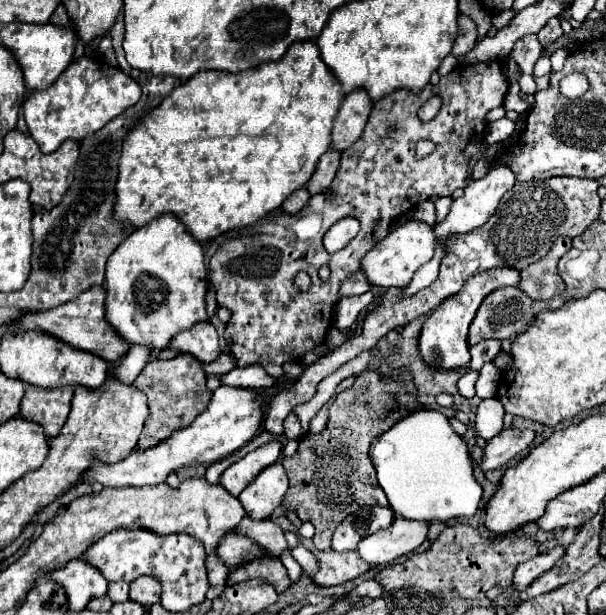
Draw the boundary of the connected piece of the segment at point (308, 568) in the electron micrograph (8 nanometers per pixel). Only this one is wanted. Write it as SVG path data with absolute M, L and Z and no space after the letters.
M299 544L297 548L293 548L291 552L293 552L295 560L299 562L299 566L303 568L303 572L309 578L313 578L313 572L317 572L317 558L313 558L313 552L309 552L303 544Z

